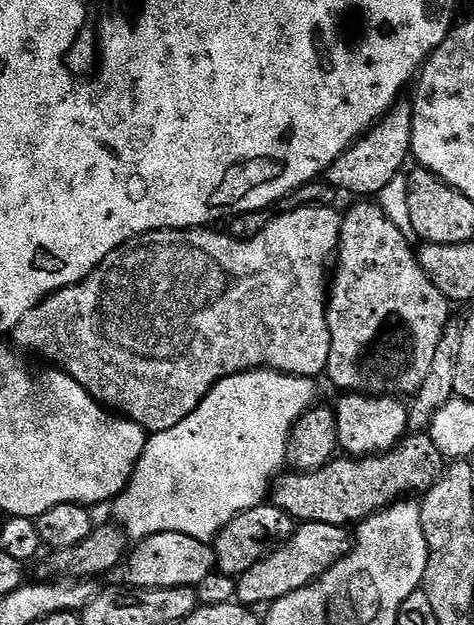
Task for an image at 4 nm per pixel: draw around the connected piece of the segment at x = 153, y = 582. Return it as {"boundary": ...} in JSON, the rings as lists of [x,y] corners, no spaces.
{"boundary":[[[161,532],[137,541],[124,560],[125,583],[132,588],[194,588],[216,568],[211,547],[179,532]]]}

